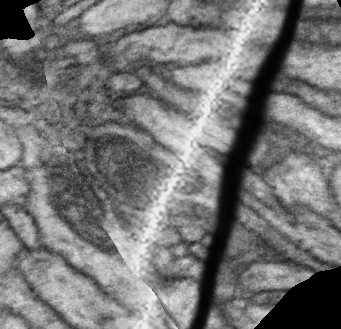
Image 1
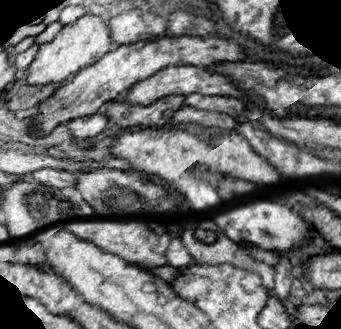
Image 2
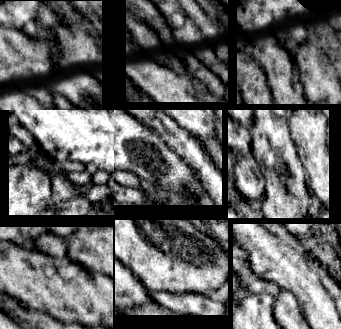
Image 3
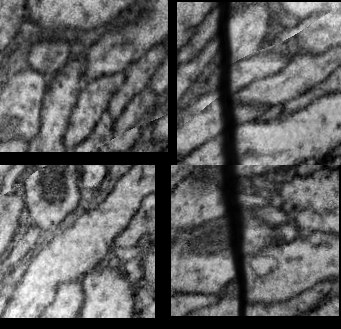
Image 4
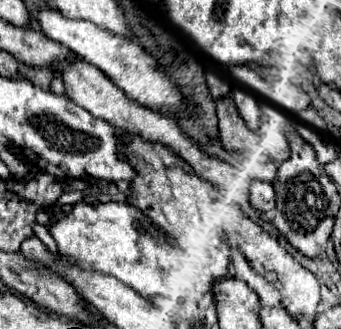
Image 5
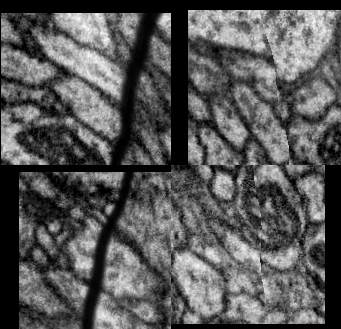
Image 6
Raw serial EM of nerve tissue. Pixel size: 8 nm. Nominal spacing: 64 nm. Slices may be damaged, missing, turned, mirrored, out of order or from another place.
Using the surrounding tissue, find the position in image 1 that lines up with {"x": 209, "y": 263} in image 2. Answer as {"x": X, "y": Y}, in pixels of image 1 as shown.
{"x": 192, "y": 279}

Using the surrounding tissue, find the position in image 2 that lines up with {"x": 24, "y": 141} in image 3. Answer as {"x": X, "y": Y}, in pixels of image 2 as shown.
{"x": 267, "y": 264}

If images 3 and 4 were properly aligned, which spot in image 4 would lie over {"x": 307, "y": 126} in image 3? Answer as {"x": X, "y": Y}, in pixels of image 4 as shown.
{"x": 12, "y": 142}

